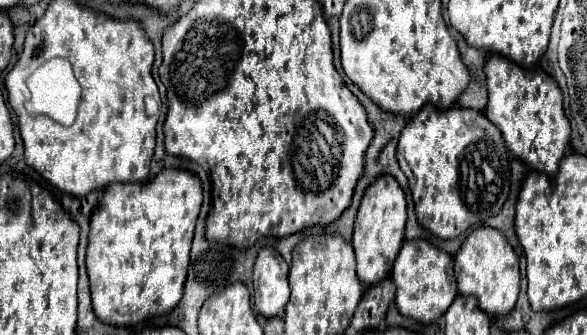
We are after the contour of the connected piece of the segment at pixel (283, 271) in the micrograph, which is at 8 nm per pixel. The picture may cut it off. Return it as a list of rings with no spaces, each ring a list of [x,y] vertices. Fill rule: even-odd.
[[[261,248],[253,268],[253,304],[261,316],[273,318],[289,302],[289,266],[275,248]]]

